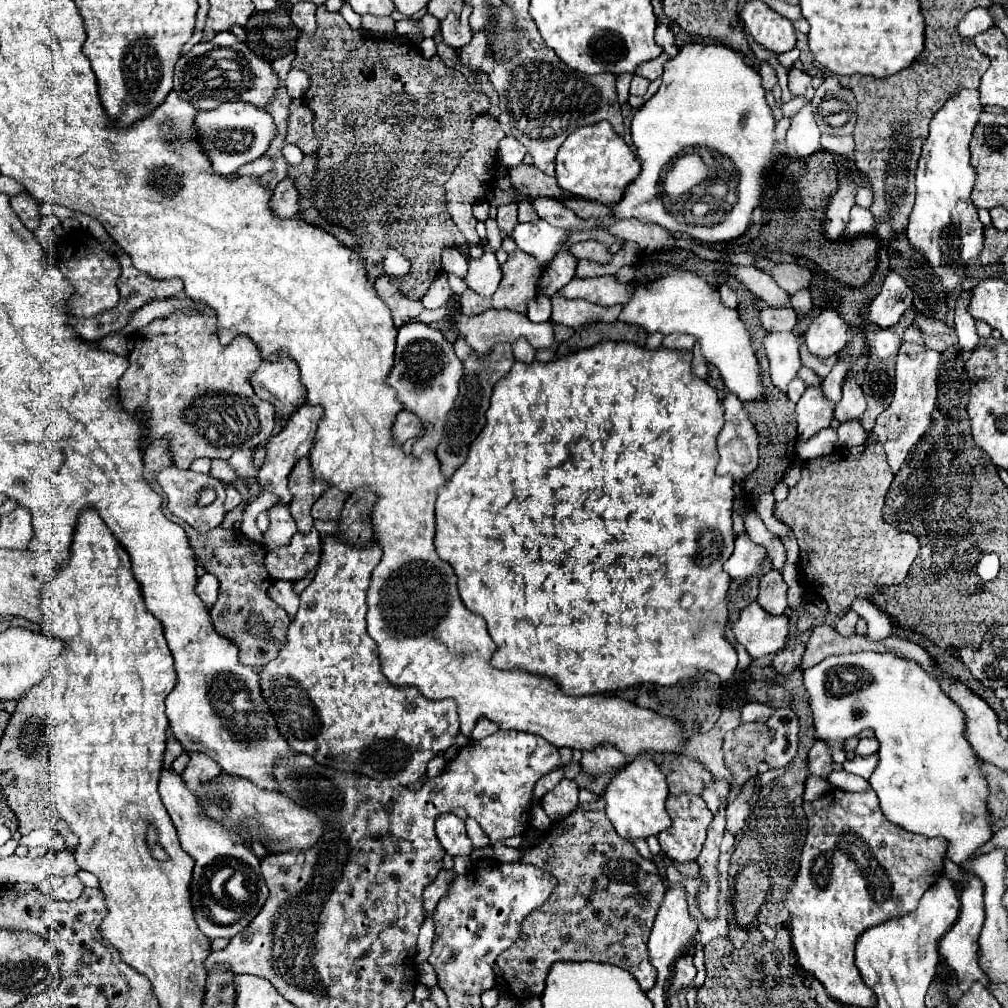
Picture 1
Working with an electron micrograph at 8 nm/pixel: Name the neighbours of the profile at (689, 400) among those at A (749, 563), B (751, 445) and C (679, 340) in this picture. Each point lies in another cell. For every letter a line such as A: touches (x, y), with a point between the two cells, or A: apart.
A: touches (727, 559)
B: touches (717, 449)
C: touches (677, 349)

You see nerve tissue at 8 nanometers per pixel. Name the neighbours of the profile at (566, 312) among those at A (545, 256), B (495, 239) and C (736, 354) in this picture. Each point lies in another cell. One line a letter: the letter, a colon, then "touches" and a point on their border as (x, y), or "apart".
A: apart
B: apart
C: touches (619, 313)

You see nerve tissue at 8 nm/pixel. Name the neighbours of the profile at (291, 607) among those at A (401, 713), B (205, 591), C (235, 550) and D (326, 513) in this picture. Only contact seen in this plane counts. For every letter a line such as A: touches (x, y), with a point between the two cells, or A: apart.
A: touches (298, 606)
B: apart
C: touches (276, 602)
D: apart

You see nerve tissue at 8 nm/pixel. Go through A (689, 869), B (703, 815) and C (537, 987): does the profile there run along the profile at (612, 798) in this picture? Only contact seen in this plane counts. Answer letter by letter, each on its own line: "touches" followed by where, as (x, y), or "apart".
A: apart
B: touches (668, 815)
C: touches (610, 820)

